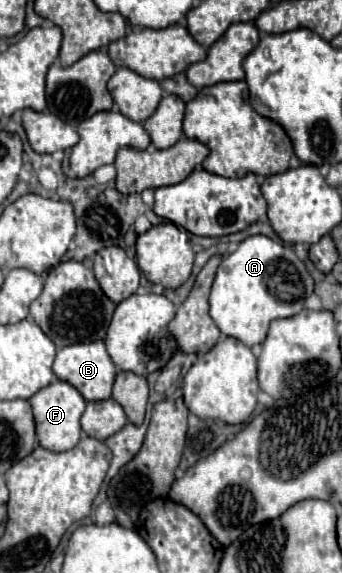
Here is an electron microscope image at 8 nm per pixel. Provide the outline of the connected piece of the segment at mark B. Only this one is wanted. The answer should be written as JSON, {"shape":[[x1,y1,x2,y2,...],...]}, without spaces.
{"shape":[[103,341,77,343,63,347,53,363,53,371,61,381,71,383,87,401,103,401,111,397,111,387,115,381,115,365,105,349]]}

